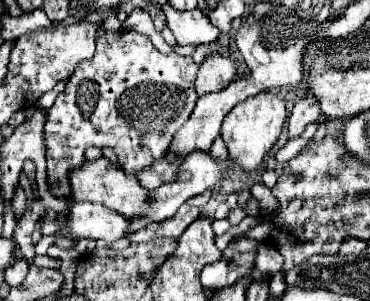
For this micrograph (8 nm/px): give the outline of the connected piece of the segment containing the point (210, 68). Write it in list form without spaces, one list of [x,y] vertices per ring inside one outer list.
[[[215,55],[205,59],[203,65],[199,67],[197,81],[195,81],[197,95],[203,97],[207,93],[217,93],[225,89],[235,79],[235,75],[237,75],[237,67],[229,57]]]

